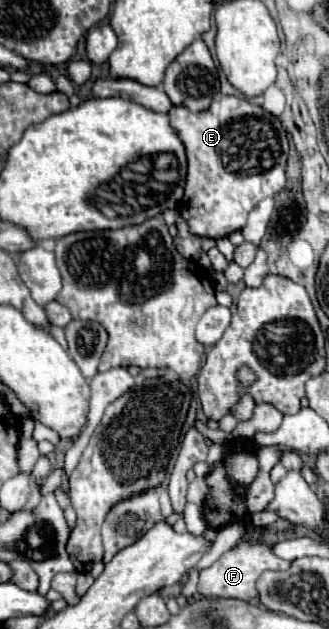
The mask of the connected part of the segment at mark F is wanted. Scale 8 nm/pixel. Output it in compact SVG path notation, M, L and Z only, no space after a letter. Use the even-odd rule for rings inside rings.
M240 542L232 550L228 550L220 560L216 560L210 568L200 572L198 578L198 592L206 598L240 598L250 600L256 596L256 580L264 570L286 570L290 562L280 560L274 556L272 548L254 544L254 542Z

